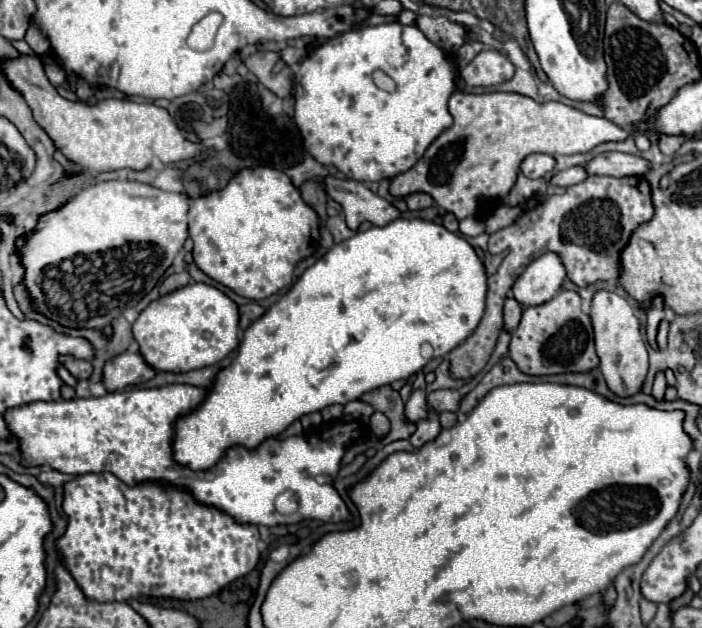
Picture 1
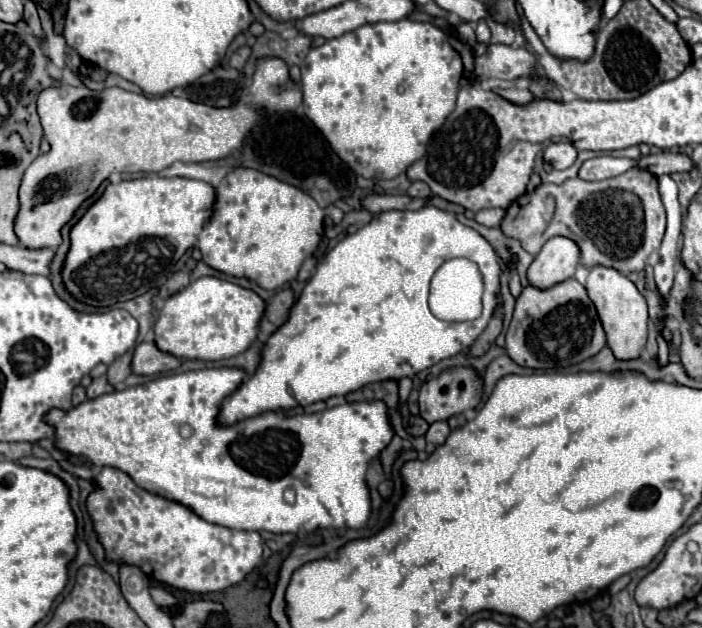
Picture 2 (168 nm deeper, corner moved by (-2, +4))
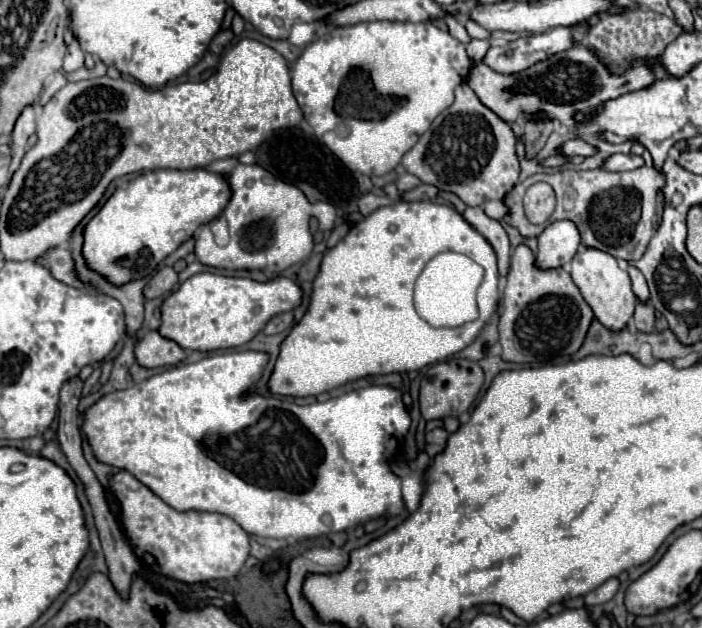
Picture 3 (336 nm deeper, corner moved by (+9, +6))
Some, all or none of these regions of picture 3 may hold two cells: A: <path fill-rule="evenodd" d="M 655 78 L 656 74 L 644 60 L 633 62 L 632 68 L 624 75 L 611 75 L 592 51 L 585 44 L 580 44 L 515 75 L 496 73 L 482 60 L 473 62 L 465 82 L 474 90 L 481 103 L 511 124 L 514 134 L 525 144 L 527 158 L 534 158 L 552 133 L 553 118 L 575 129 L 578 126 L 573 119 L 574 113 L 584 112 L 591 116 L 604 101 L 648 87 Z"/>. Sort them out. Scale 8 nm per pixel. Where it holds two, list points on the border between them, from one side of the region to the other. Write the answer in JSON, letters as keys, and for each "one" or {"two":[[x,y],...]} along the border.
{"A":{"two":[[552,118],[542,112],[530,116],[521,112],[512,124]]}}

